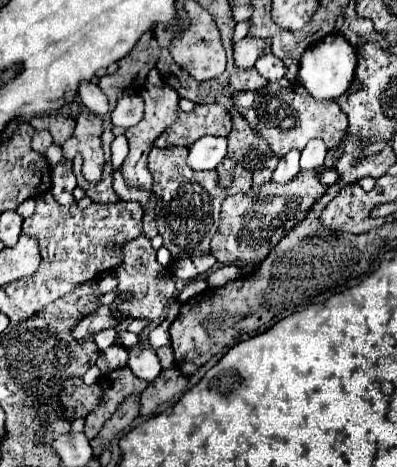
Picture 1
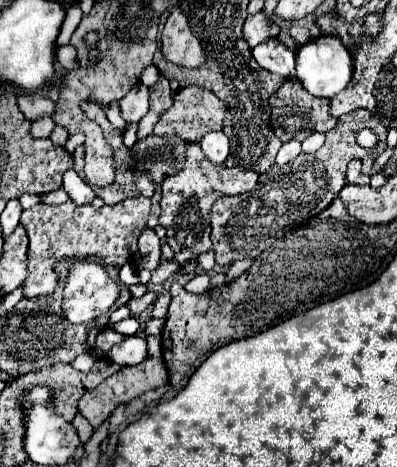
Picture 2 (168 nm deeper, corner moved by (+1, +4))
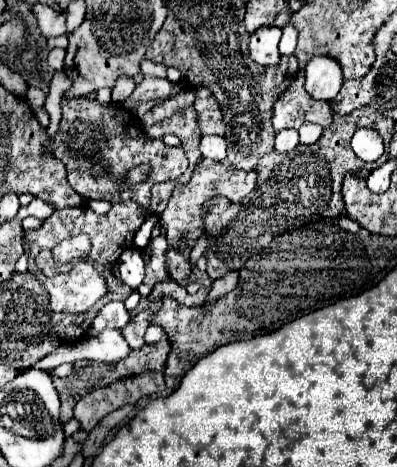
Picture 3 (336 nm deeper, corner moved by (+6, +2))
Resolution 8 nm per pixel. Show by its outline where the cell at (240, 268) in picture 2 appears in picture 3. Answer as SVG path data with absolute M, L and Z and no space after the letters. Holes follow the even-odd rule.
M228 272L228 276L222 276L220 280L214 280L206 302L214 302L214 300L226 296L236 286L236 282L238 282L238 272Z

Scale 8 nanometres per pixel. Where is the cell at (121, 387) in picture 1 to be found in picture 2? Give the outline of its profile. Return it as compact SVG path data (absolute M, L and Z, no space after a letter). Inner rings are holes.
M147 358L143 364L123 368L119 372L115 372L113 376L109 376L105 382L101 382L101 386L85 392L83 398L79 400L79 412L89 420L89 424L93 428L99 428L119 404L127 404L133 398L141 396L143 392L147 392L151 388L167 386L167 384L169 384L169 378L167 378L167 368L165 368L163 358Z

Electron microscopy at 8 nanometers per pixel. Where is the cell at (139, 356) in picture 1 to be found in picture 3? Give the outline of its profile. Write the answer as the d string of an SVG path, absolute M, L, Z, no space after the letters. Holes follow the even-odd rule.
M102 330L96 338L92 338L88 342L60 345L54 352L25 371L31 368L53 370L61 364L74 363L84 359L98 363L114 363L118 362L120 358L126 358L128 352L130 352L130 346L118 330Z

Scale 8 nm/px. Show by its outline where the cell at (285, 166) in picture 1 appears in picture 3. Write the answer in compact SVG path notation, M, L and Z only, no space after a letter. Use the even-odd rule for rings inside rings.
M282 130L276 134L276 152L284 154L298 146L298 132L296 130Z

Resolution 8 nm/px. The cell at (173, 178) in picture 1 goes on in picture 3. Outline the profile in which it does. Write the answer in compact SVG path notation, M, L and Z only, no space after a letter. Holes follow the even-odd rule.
M202 158L194 168L192 178L186 184L180 184L174 188L166 210L160 214L160 226L166 228L166 240L168 240L166 258L168 258L170 278L184 280L184 278L188 278L188 274L192 270L188 256L190 256L190 250L196 244L196 240L204 234L204 222L200 216L202 204L212 196L226 196L228 200L242 202L242 198L246 198L254 190L254 184L256 184L256 172L254 170L242 172L242 170L236 170L228 160L214 162L214 160Z

